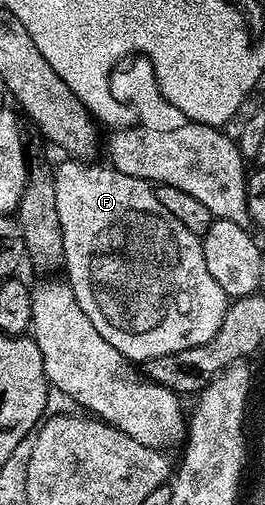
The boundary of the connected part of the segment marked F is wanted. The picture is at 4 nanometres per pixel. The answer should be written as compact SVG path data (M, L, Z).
M65 158L62 161L61 165L56 165L53 185L55 186L55 210L59 210L59 226L63 230L63 254L65 255L63 272L66 272L64 275L67 277L69 288L75 294L75 302L79 302L83 314L87 314L91 326L95 326L95 330L99 330L99 334L103 334L103 338L107 338L107 342L111 342L111 346L115 346L115 350L119 350L119 354L123 354L130 362L136 362L136 360L146 362L159 358L161 355L175 354L176 351L187 350L188 347L199 346L210 340L223 322L227 297L224 290L215 282L215 278L211 278L211 274L207 271L207 264L203 262L201 237L191 234L191 230L187 230L187 226L183 226L179 218L167 214L167 210L159 206L156 191L146 181L135 178L131 174L123 174L104 163L101 165L97 164L98 162L82 162L72 158Z

